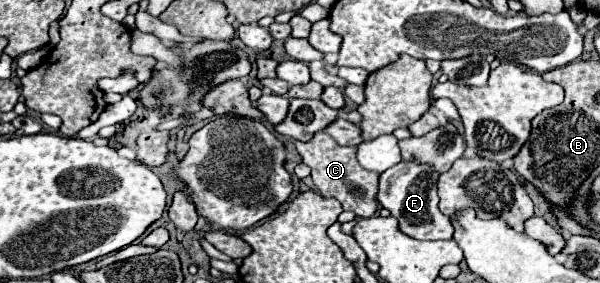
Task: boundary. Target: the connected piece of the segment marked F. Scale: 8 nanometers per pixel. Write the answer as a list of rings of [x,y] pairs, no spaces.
[[[400,162],[380,176],[378,202],[400,222],[400,230],[416,240],[450,240],[454,234],[450,218],[438,210],[436,180],[438,174],[418,162]]]

